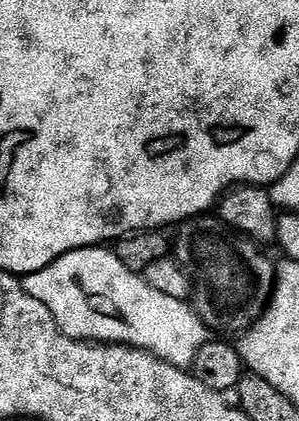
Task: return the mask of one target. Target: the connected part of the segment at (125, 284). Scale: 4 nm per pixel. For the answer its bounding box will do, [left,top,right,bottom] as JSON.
[21,245,208,369]

